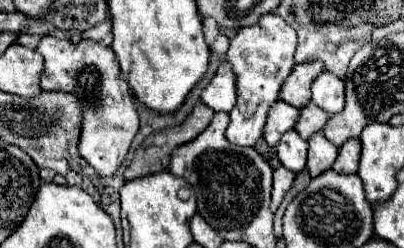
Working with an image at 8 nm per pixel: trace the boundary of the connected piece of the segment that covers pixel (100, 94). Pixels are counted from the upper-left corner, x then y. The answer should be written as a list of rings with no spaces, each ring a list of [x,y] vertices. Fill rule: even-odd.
[[[44,36],[38,44],[38,52],[46,62],[44,74],[40,78],[42,90],[76,94],[76,98],[82,102],[82,126],[78,142],[80,156],[86,158],[86,162],[102,178],[114,176],[126,160],[128,148],[138,132],[138,112],[134,108],[132,92],[122,80],[112,48],[96,40],[82,40],[72,44],[70,40]]]

